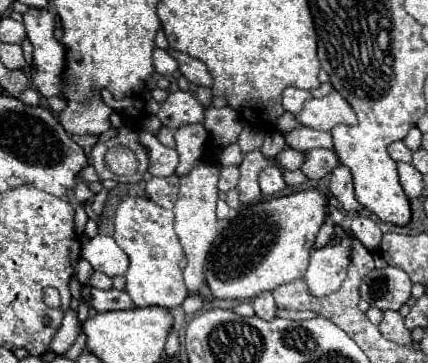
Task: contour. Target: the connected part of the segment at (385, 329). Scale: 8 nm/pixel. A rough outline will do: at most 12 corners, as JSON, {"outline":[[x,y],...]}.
{"outline":[[384,311],[380,333],[398,345],[410,345],[410,331],[398,311]]}

